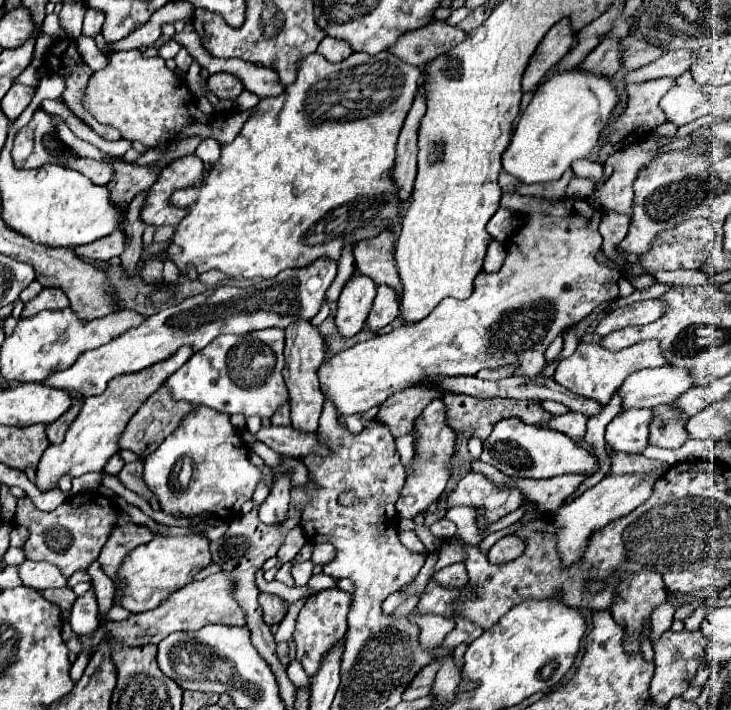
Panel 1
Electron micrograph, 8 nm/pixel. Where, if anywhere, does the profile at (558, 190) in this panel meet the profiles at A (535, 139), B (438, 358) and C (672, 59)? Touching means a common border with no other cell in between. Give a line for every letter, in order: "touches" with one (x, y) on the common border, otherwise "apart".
A: touches (548, 181)
B: touches (530, 196)
C: apart

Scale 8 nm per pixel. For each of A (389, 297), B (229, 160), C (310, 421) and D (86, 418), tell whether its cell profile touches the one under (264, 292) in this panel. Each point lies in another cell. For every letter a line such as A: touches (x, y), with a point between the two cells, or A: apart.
A: apart
B: touches (300, 266)
C: touches (296, 322)
D: touches (139, 370)

